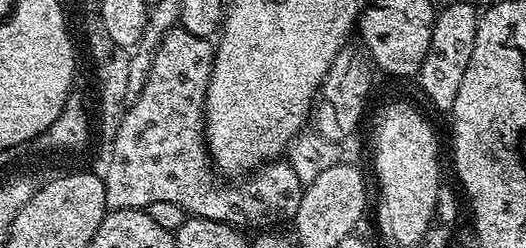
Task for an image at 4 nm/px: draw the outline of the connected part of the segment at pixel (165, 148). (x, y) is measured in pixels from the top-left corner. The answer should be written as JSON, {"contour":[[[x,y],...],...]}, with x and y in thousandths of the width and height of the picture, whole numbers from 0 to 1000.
{"contour":[[[342,109],[321,117],[308,141],[308,157],[291,214],[291,250],[285,262],[278,331],[272,335],[270,363],[251,395],[249,419],[240,435],[236,472],[230,476],[230,508],[222,516],[221,544],[211,560],[215,621],[209,625],[207,653],[200,665],[200,698],[196,694],[200,823],[207,843],[272,843],[281,851],[295,819],[325,819],[337,827],[342,843],[350,843],[354,863],[384,875],[386,883],[409,883],[426,907],[445,907],[460,931],[475,931],[473,923],[481,923],[479,931],[511,931],[521,915],[534,915],[527,907],[538,903],[540,891],[555,895],[563,879],[568,819],[572,815],[576,742],[568,730],[561,690],[555,685],[548,645],[529,641],[511,653],[510,665],[490,665],[487,681],[464,702],[449,738],[409,694],[409,669],[397,641],[397,597],[390,585],[390,387],[394,383],[394,351],[405,282],[407,210],[409,181],[399,153],[363,141],[363,125]]]}

